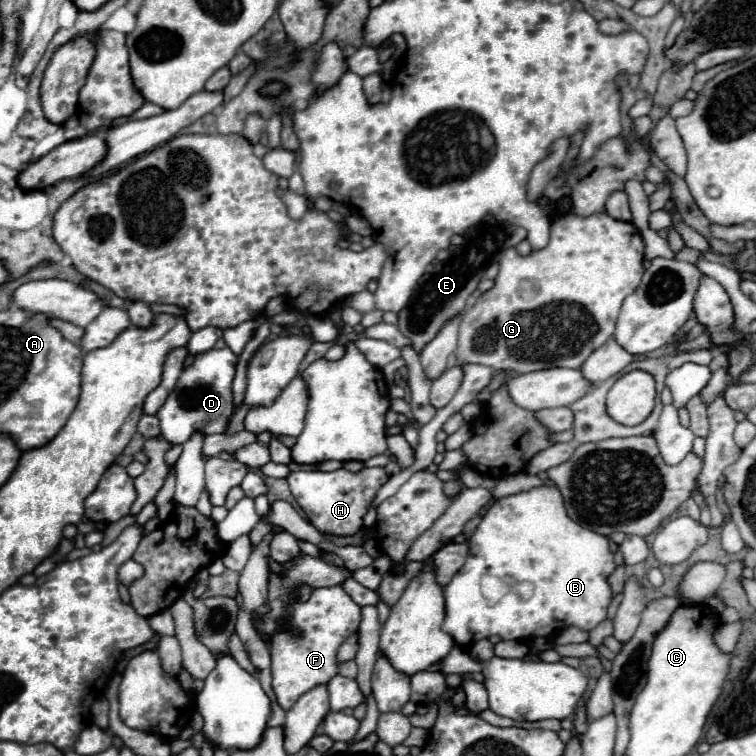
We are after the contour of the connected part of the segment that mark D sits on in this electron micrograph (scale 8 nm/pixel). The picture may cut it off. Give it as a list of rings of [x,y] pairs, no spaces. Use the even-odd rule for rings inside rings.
[[[210,349],[202,355],[196,355],[194,363],[190,367],[186,367],[182,371],[182,377],[178,379],[176,389],[170,393],[170,397],[166,399],[166,403],[162,405],[162,409],[156,413],[160,419],[160,429],[164,433],[164,439],[170,443],[184,443],[190,439],[190,435],[194,431],[202,431],[204,435],[212,435],[212,433],[224,433],[232,415],[232,377],[234,377],[234,367],[236,367],[238,357],[228,349]]]

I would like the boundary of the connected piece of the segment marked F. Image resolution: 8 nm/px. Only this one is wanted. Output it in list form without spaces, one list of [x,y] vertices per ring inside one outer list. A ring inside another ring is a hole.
[[[342,585],[314,589],[310,599],[294,601],[288,605],[288,613],[294,621],[294,631],[280,631],[274,635],[272,653],[272,689],[278,705],[290,711],[300,695],[320,683],[328,683],[338,673],[336,651],[360,625],[360,607],[344,591]]]

